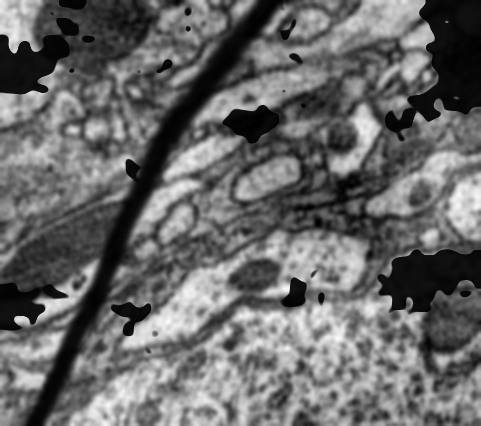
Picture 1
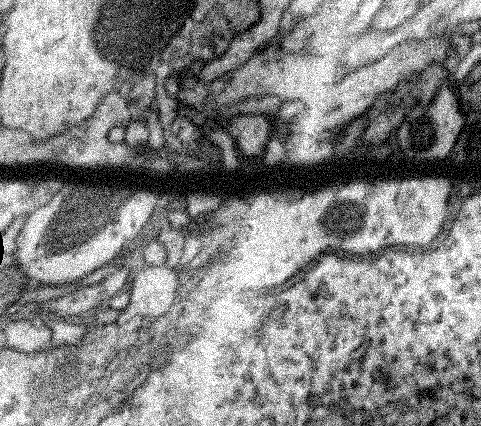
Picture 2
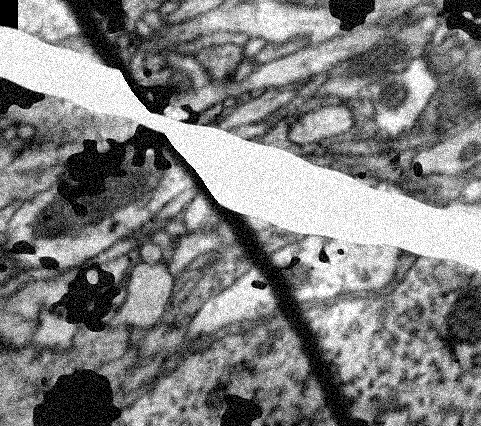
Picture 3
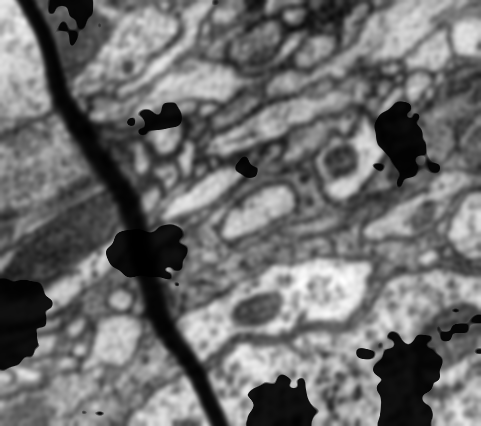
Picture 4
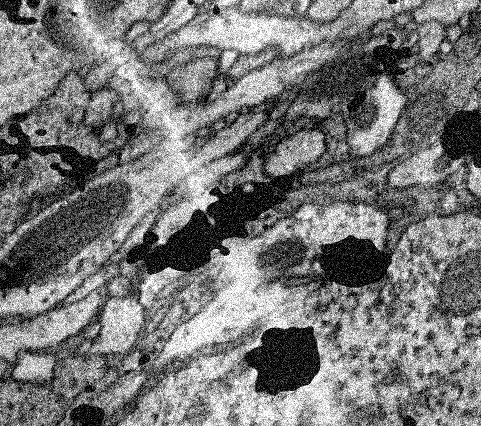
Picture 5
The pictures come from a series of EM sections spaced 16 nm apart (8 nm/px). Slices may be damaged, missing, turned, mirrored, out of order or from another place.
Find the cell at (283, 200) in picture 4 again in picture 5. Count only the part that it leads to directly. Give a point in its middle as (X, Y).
(305, 147)

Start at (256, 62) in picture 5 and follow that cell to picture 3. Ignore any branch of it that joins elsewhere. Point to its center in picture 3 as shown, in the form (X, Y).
(272, 52)

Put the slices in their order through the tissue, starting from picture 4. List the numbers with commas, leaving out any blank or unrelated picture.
4, 2, 1, 3, 5

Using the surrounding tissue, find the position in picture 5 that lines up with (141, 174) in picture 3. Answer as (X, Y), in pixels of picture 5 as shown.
(104, 202)

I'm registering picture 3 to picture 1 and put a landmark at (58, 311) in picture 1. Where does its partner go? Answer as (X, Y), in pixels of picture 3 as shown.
(93, 251)

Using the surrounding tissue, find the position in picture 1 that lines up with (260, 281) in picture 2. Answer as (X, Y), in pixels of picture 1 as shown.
(178, 333)

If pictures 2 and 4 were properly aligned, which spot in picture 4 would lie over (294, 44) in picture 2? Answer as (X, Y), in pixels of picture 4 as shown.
(212, 53)

